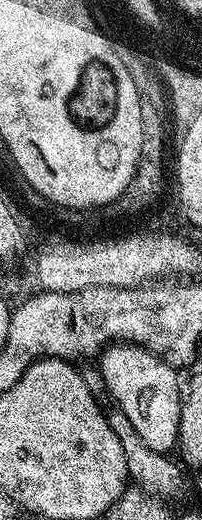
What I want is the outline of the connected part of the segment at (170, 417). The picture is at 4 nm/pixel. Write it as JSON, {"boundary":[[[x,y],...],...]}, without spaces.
{"boundary":[[[112,344],[99,355],[98,369],[105,378],[107,397],[113,398],[115,409],[122,411],[131,427],[137,433],[137,440],[146,445],[154,452],[171,455],[177,449],[178,420],[180,419],[180,391],[182,389],[182,378],[177,371],[159,358],[143,351],[139,346],[131,344]]]}

